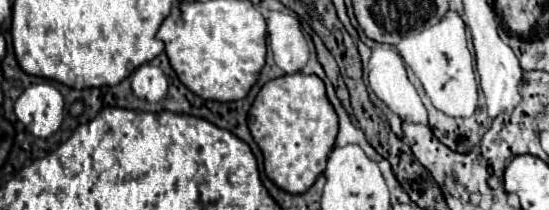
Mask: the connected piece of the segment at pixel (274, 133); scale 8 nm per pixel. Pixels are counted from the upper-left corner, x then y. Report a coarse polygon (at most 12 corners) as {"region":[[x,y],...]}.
{"region":[[317,75],[267,81],[249,131],[267,177],[305,193],[337,113]]}

